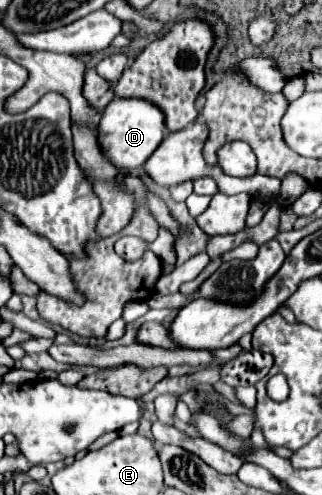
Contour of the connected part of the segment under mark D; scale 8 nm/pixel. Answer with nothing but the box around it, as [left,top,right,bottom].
[98,98,166,170]

